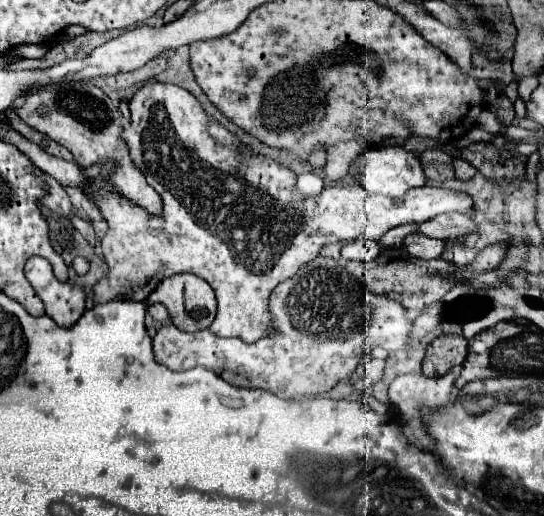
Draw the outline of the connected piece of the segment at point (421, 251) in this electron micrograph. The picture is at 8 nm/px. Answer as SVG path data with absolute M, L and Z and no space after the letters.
M409 233L403 241L403 245L411 257L423 260L439 259L443 251L453 249L455 243L457 243L455 239L441 241L441 239L429 239L429 237L423 237L417 233Z

